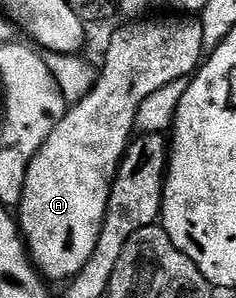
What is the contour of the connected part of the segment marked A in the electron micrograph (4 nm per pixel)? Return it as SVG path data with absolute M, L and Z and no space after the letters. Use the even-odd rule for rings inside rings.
M168 17L128 21L125 22L128 23L125 27L120 27L113 33L112 40L108 43L108 52L104 55L104 68L99 68L96 84L86 97L65 110L62 121L58 121L50 137L46 137L46 141L30 161L24 182L24 195L18 208L18 226L30 258L45 280L71 281L84 268L86 261L90 261L100 240L112 181L116 178L116 170L124 160L124 152L128 150L133 138L136 114L142 101L146 101L150 93L158 93L158 89L174 81L188 79L205 58L204 30L199 18L160 18Z

